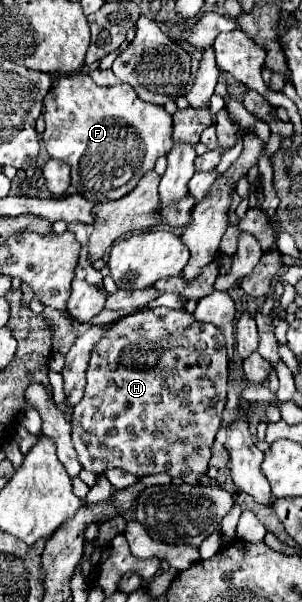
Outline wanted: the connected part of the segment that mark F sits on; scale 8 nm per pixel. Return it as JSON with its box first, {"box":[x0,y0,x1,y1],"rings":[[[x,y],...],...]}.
{"box":[43,73,173,201],"rings":[[[73,73],[71,77],[59,77],[55,87],[43,99],[45,105],[45,133],[43,145],[51,159],[59,159],[71,167],[71,185],[77,193],[91,201],[113,201],[125,197],[139,179],[155,167],[155,161],[165,155],[173,141],[173,119],[161,107],[145,103],[137,97],[135,89],[127,83],[111,87],[99,87],[87,73]]]}

